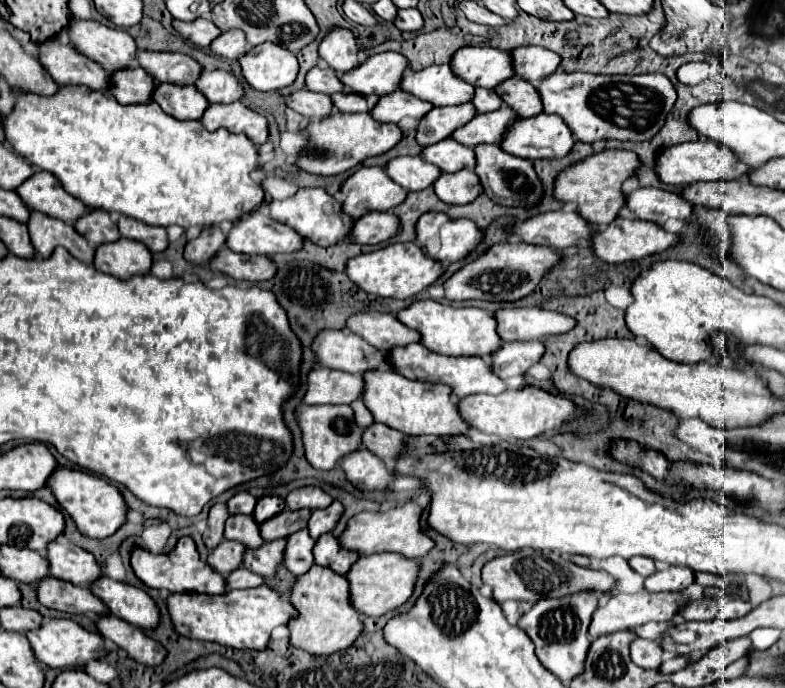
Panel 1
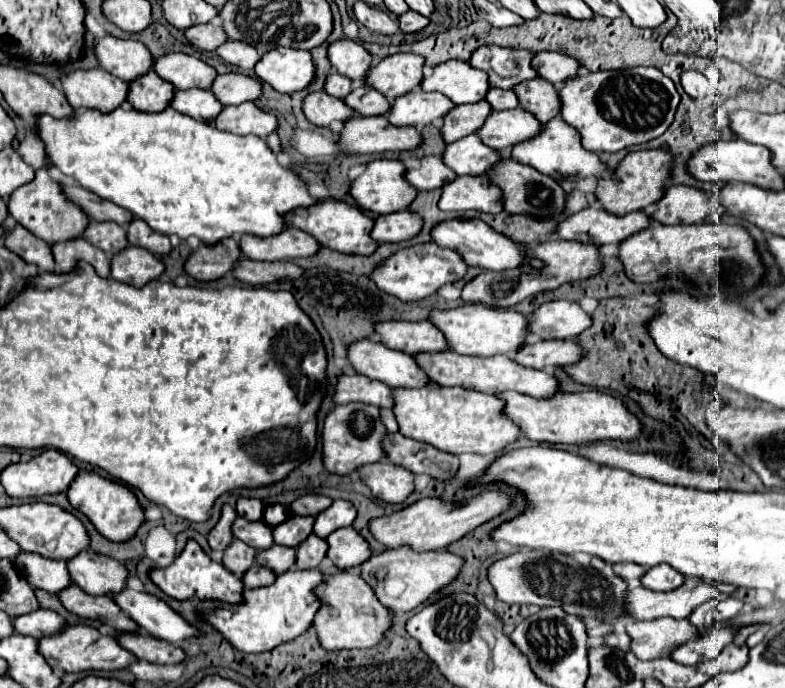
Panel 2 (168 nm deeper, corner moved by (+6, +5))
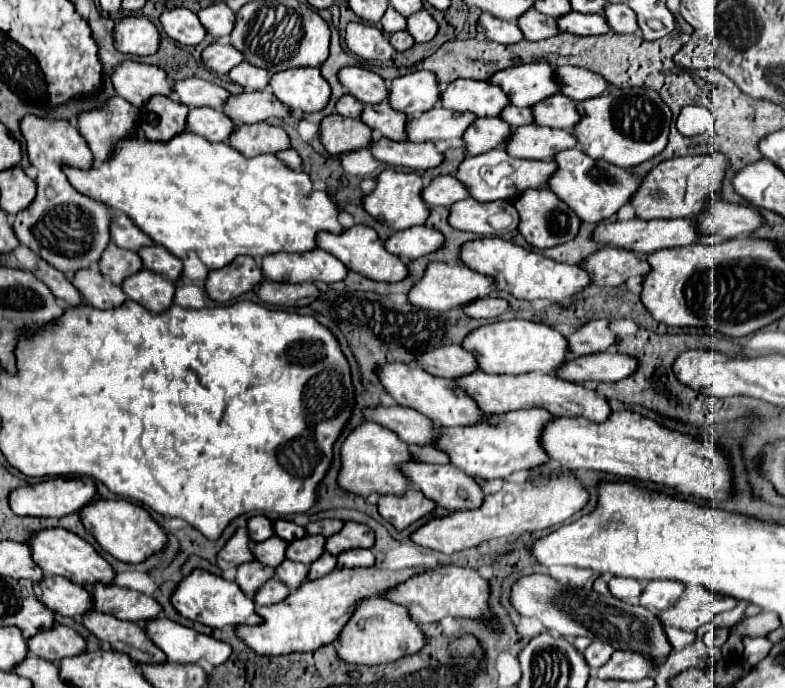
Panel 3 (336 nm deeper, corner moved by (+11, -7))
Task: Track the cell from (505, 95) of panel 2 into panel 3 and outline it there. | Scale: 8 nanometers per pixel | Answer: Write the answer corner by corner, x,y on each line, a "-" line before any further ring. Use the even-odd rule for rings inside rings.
510,105
502,115
500,115
504,121
508,121
508,125
512,127
522,127
522,125
530,125
534,123
534,115
532,115
532,109
520,109
520,107
514,107

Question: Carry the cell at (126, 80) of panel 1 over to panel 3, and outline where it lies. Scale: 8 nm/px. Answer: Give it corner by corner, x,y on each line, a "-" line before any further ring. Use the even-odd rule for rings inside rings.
152,97
152,101
140,109
140,129
150,141
170,141
186,131
186,117
186,105
170,97

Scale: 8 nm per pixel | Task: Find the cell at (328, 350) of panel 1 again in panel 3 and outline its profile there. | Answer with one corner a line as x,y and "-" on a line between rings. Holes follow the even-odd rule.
406,363
396,365
384,365
378,369
382,385
388,389
388,393
398,401
402,407
412,407
418,413
432,417
432,421
440,423
442,427
468,427
468,425
480,425
484,419
488,419
488,413
484,413
478,403
462,389
454,379
444,379
426,373
420,367
410,367

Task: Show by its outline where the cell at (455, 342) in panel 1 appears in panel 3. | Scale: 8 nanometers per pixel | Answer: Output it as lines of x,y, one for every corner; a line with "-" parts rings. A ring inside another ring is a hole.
500,321
492,325
484,325
468,335
468,341
462,345
464,349
476,353
480,357
480,369
486,373
504,373
504,375
520,375
542,371
546,375
554,375
562,363
568,359
568,341
566,337
544,323
534,321

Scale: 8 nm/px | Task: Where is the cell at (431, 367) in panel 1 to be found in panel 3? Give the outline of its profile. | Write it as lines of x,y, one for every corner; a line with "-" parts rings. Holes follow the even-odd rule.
484,371
472,373
472,377
458,379
472,397
476,397
476,403
486,413
508,413
516,409
552,409
558,417
588,417
592,421
606,421
612,415
610,403
606,397
600,397
594,389
586,389
578,383
570,383
556,375
542,375
542,373
528,373
520,377
512,375
488,375

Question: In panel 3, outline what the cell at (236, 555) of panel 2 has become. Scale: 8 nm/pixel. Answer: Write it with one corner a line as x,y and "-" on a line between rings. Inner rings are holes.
250,561
238,567
238,575
236,575
236,583
240,585
240,589
248,595
254,597
256,591
260,589
260,585
264,585
266,581
270,581
276,575
276,571
268,565
262,565
260,561

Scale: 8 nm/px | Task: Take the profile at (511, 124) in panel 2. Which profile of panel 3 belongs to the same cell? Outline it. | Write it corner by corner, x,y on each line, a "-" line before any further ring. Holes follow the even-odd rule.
524,125
512,133
512,141
504,145
512,157
520,159
538,159
538,161
550,161
564,149
578,147
576,137
570,131
550,129
542,125

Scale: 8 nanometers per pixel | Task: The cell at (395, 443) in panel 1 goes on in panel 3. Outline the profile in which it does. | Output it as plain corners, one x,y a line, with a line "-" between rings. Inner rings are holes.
412,463
404,465
404,473
408,473
408,481
412,481
412,487
424,491
428,499
448,511
478,509
484,501
484,493
478,483
462,469
456,469
452,465
-
460,489
470,495
468,501
458,495

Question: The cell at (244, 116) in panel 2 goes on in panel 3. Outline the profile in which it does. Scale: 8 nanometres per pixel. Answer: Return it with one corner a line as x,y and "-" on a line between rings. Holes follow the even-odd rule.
256,123
256,125
240,125
236,129
236,137
228,141
232,147
236,147
244,157
256,157
256,155
274,155
284,149
290,149
290,137
280,125
268,125
268,123

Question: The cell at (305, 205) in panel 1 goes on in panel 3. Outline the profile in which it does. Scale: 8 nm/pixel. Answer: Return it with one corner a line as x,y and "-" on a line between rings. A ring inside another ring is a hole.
354,225
354,227
346,229
342,235
320,233
320,247
324,251
332,253
334,257
338,257
340,261
344,261
344,265
348,265
350,271
356,271
356,273
360,273
372,281
398,283
398,281
408,277
408,265
400,257
396,257
384,249
384,243
378,239
378,235
372,227

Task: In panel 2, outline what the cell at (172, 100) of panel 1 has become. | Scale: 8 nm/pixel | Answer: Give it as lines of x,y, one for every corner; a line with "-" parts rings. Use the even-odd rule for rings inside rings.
177,89
171,107
197,121
211,121
213,117
217,117
217,111
223,109
217,97
213,97
213,93
205,89
187,89
187,91

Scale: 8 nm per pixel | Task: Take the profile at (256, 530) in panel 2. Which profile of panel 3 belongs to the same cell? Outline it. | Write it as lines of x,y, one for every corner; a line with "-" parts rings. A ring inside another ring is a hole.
274,535
268,541
256,543
256,547
252,549
252,553
254,553
254,557
260,563
264,563
268,567
276,567
276,565
280,565
286,559
286,547
288,547
288,543
284,539
280,539
280,537

